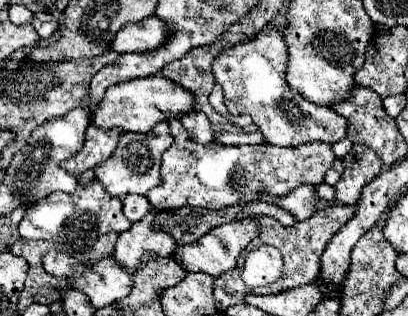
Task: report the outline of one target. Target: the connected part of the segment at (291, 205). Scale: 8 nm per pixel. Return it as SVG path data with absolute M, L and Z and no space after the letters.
M308 183L296 187L296 191L290 191L288 195L284 195L284 199L272 199L270 195L262 195L258 199L266 203L274 203L286 211L292 211L292 215L296 215L296 221L308 219L316 211L316 205L320 201L316 193L316 185L308 185Z

